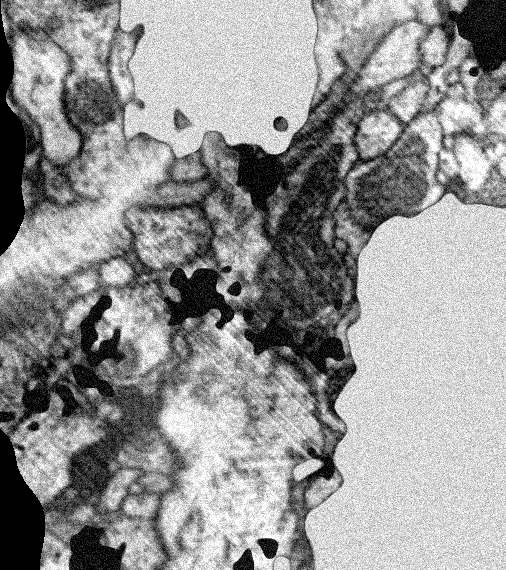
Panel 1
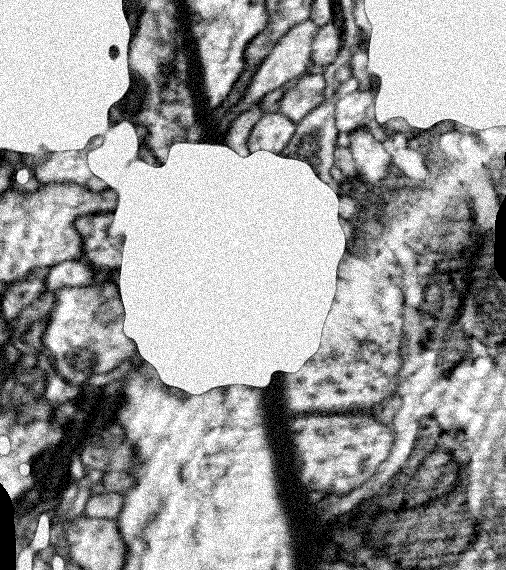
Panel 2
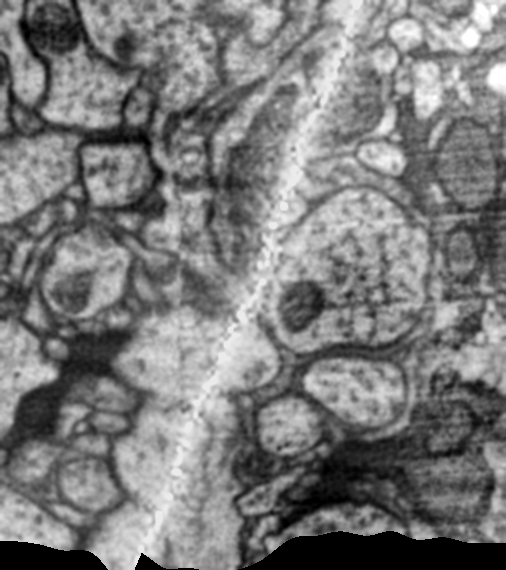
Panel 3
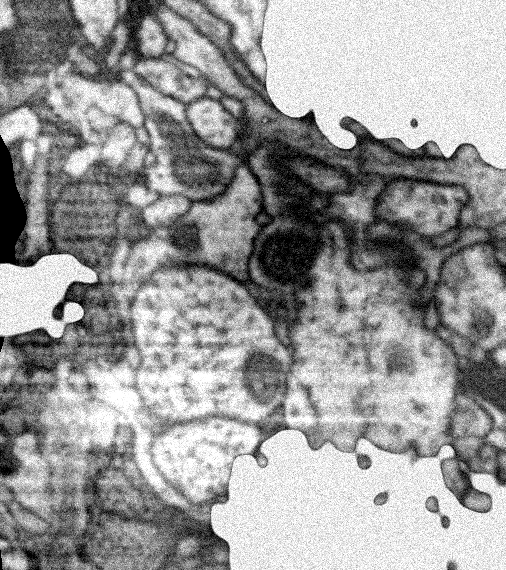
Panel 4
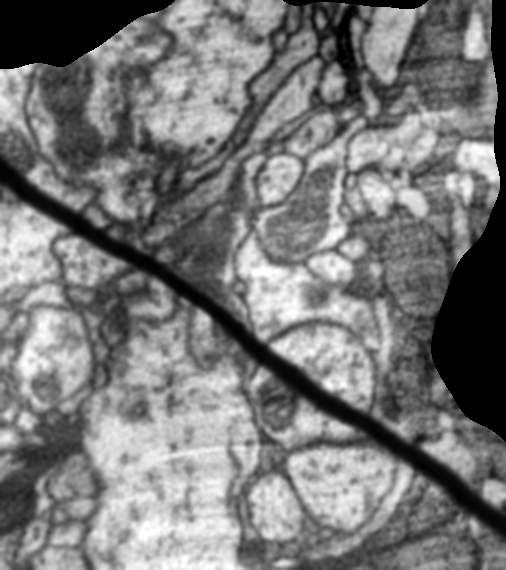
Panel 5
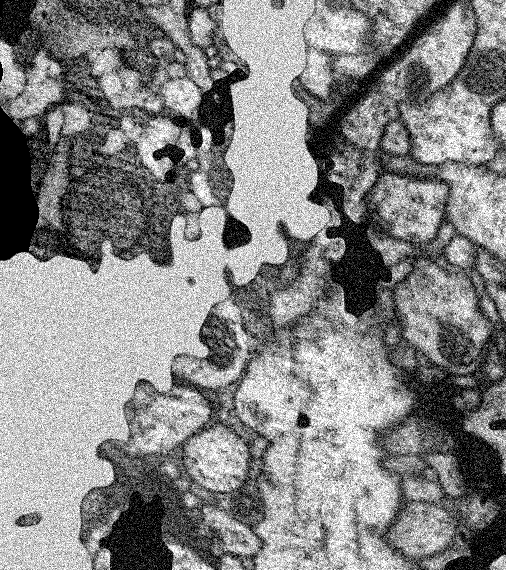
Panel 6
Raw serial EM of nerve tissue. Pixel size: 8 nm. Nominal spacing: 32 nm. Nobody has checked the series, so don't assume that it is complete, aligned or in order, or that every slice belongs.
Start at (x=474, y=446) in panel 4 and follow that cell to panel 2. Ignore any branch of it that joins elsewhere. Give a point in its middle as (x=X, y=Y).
(x=114, y=481)

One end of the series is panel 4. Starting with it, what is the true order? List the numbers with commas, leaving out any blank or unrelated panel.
4, 5, 2, 1, 6, 3

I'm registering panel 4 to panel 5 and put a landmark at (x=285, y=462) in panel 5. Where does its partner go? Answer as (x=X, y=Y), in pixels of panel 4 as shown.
(x=259, y=432)

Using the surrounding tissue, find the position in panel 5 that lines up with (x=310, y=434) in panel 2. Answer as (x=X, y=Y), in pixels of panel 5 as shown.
(x=321, y=465)

